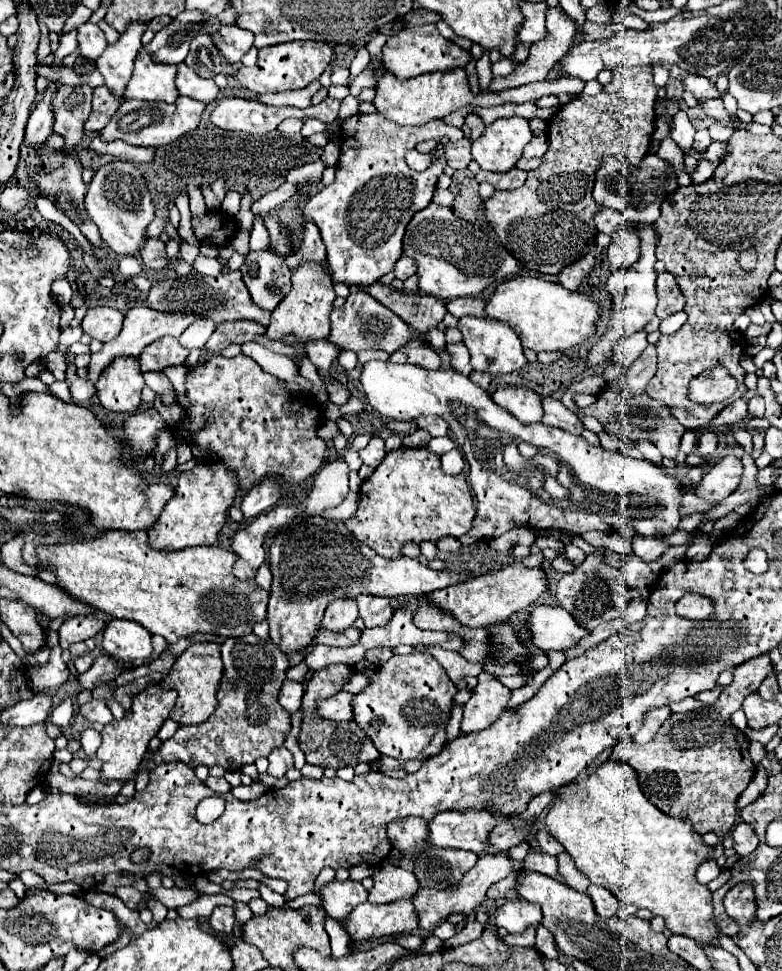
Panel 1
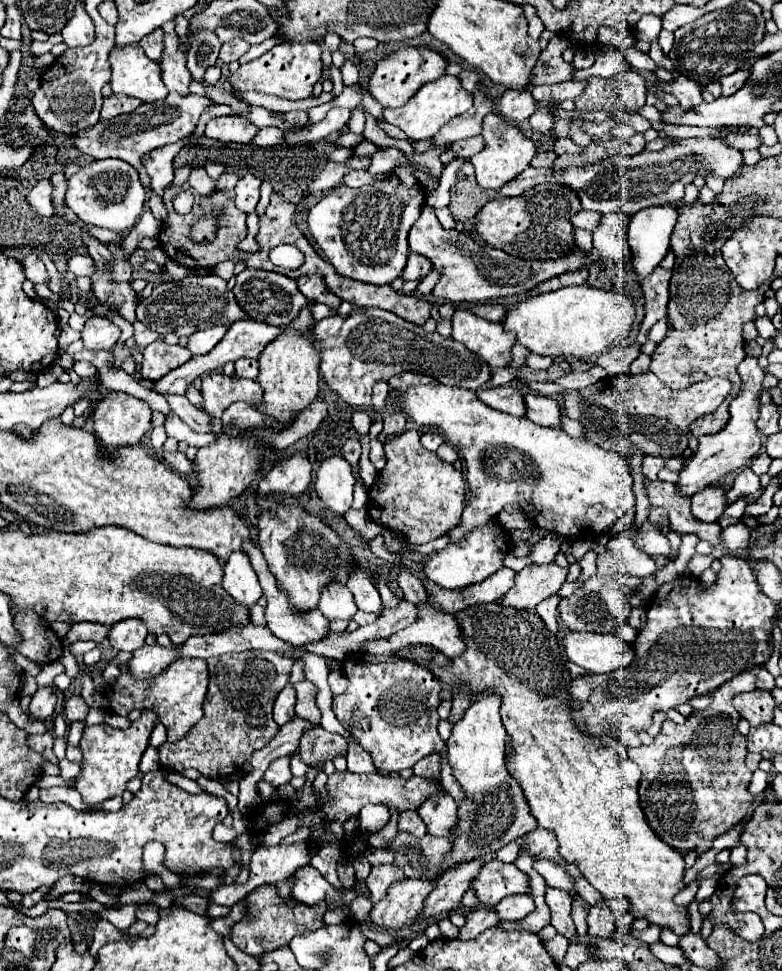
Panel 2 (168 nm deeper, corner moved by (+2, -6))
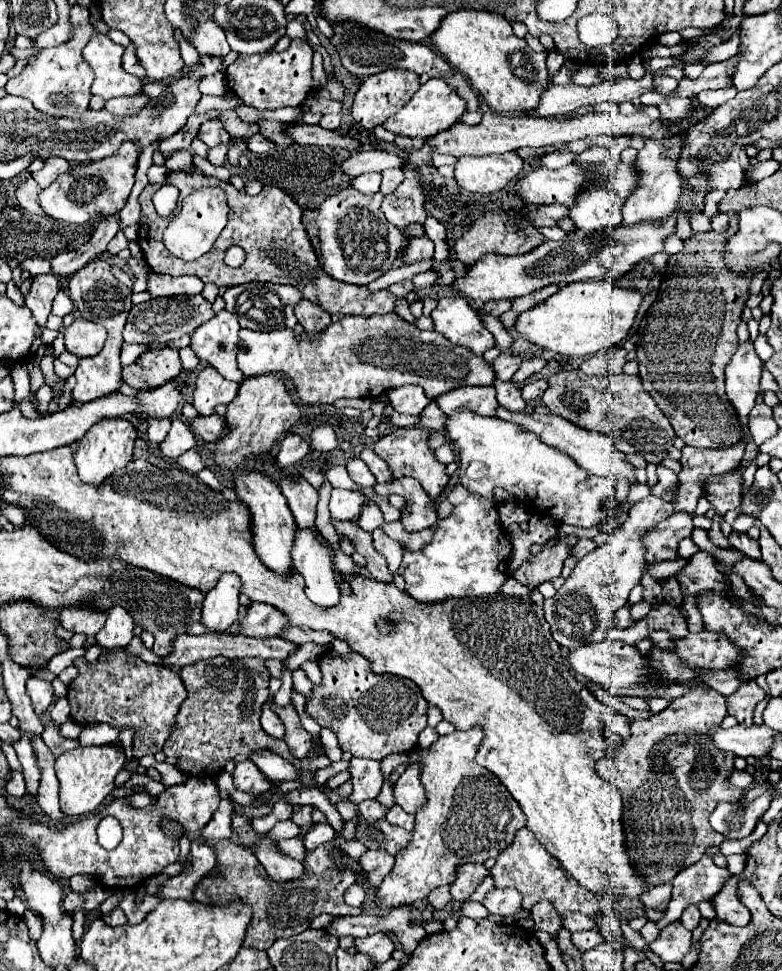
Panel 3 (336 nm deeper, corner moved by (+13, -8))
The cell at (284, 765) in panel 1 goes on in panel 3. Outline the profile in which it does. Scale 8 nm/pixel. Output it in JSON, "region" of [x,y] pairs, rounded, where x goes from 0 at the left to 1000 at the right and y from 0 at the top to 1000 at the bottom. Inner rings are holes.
{"region":[[[311,784],[311,786],[303,786],[301,794],[298,794],[298,804],[301,804],[301,811],[308,813],[308,815],[316,815],[321,819],[331,819],[331,817],[339,817],[344,815],[349,808],[347,804],[331,794],[331,790],[321,784]]]}

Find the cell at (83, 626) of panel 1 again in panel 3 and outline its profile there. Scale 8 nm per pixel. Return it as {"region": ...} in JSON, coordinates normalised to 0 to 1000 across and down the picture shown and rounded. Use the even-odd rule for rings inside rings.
{"region":[[[81,627],[75,631],[75,640],[86,650],[106,652],[111,656],[127,652],[134,642],[134,635],[134,631],[106,631],[106,627]]]}

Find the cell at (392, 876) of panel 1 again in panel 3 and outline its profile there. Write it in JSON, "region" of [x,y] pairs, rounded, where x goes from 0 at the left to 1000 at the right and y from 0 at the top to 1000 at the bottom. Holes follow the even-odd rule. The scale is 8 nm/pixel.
{"region":[[[490,874],[482,876],[469,876],[462,883],[462,893],[467,899],[467,909],[472,916],[482,916],[487,911],[487,907],[492,905],[492,901],[503,895],[503,883],[490,878]]]}

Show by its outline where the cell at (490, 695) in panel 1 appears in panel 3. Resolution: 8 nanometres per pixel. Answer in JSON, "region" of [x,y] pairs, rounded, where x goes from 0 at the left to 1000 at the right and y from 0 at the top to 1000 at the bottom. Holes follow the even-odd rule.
{"region":[[[605,747],[597,753],[579,753],[577,757],[561,759],[549,771],[528,775],[500,777],[492,782],[510,782],[510,786],[522,787],[541,784],[541,808],[546,813],[546,829],[531,839],[528,868],[510,878],[505,885],[503,897],[485,911],[480,922],[480,932],[485,936],[503,936],[518,930],[541,928],[556,913],[577,911],[582,907],[584,893],[592,889],[620,889],[625,883],[636,883],[659,862],[659,856],[671,852],[671,841],[646,808],[623,792],[607,786],[613,765],[618,763],[618,747]]]}

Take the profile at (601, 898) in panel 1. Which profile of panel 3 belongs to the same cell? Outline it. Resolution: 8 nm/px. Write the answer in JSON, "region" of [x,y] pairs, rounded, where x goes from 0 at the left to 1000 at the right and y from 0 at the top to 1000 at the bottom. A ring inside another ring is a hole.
{"region":[[[753,957],[753,959],[738,959],[738,961],[733,961],[730,969],[746,981],[746,979],[753,979],[761,973],[766,973],[771,969],[771,965],[769,965],[769,961],[763,957]]]}

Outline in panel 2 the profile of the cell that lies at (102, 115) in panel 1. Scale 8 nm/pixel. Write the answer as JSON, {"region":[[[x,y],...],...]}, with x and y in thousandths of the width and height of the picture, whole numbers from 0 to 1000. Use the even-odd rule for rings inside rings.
{"region":[[[143,98],[143,100],[133,102],[128,123],[143,123],[143,120],[148,120],[148,118],[166,116],[166,114],[171,114],[176,108],[182,108],[179,102],[161,100],[161,98]]]}

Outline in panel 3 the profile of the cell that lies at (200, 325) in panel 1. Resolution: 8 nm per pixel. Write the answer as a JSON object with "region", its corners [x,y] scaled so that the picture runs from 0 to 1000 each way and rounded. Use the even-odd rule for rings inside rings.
{"region":[[[285,318],[244,345],[242,357],[254,370],[272,376],[285,388],[308,394],[311,384],[301,376],[301,355],[306,353],[303,343],[303,326]]]}

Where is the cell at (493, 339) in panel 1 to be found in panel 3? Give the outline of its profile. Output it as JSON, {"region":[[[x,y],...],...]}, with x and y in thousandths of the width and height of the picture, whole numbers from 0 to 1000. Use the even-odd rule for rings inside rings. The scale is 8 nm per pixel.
{"region":[[[592,306],[561,308],[551,326],[556,341],[569,345],[579,355],[597,357],[610,366],[618,366],[623,359],[636,355],[613,322]]]}

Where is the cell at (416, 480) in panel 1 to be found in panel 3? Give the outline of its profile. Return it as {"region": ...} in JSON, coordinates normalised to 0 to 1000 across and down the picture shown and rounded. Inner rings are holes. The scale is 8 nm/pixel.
{"region":[[[513,440],[500,444],[497,448],[490,448],[480,458],[477,464],[497,479],[503,493],[513,493],[513,491],[528,491],[538,497],[538,502],[543,504],[543,508],[549,510],[549,514],[554,518],[559,518],[559,514],[564,512],[564,508],[569,506],[574,491],[569,487],[569,479],[561,477],[554,469],[554,462],[546,460],[546,450],[549,444],[538,442],[538,440]]]}

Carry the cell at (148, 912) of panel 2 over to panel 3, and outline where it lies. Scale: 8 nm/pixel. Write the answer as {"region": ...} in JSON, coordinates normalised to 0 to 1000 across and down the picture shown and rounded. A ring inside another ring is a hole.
{"region":[[[150,934],[145,936],[139,942],[132,942],[132,949],[139,953],[139,955],[152,955],[152,953],[162,953],[162,944],[160,940]]]}

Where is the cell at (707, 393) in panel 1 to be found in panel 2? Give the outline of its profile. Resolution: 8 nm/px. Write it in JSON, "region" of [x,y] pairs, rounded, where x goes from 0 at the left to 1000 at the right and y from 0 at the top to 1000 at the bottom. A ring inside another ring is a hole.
{"region":[[[829,382],[821,386],[772,388],[749,401],[719,403],[719,411],[721,425],[729,432],[742,434],[747,442],[775,448],[798,448],[811,458],[816,458],[824,469],[857,473],[870,471],[880,460],[880,438],[890,429],[910,425],[934,407],[934,401],[936,394],[931,390],[910,388],[898,390],[875,402],[857,402],[849,399],[849,394],[836,384]]]}

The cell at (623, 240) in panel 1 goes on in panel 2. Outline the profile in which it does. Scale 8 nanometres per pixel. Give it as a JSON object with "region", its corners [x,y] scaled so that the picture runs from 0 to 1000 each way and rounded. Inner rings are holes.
{"region":[[[795,217],[770,221],[767,232],[760,236],[762,258],[772,267],[785,267],[785,269],[795,269],[806,265],[806,252],[801,250],[801,238],[803,238],[803,230],[798,228]]]}

